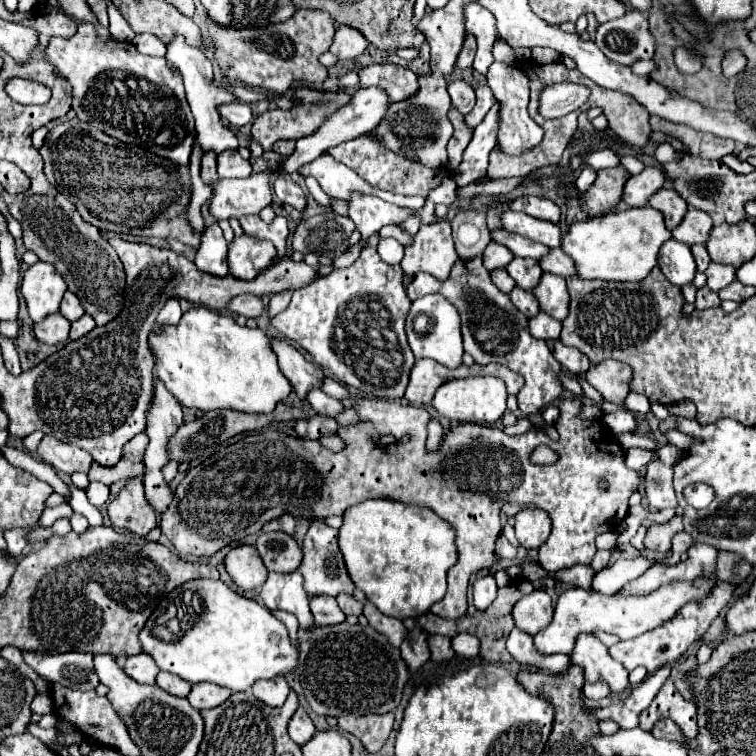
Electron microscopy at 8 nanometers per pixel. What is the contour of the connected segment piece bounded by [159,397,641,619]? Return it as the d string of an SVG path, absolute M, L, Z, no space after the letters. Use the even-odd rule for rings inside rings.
M581 397L559 399L557 407L561 415L555 421L555 427L559 427L557 441L549 439L541 429L535 427L523 435L505 435L497 427L463 423L443 435L437 451L427 449L427 411L423 407L403 405L389 399L359 399L353 403L353 407L359 413L359 423L339 427L337 435L343 439L345 449L337 453L321 447L313 439L291 437L279 431L265 431L245 435L241 437L241 441L235 441L219 453L213 453L205 461L193 465L187 477L179 483L173 503L161 515L161 531L173 541L181 555L207 557L217 553L221 547L231 545L233 541L241 541L251 533L259 533L267 521L277 519L283 513L289 513L293 517L325 519L331 515L343 515L345 509L349 509L351 505L383 497L407 505L427 507L435 511L441 519L451 523L457 547L457 563L447 573L447 595L437 601L431 611L443 619L459 619L467 611L469 577L479 569L493 567L495 563L495 541L501 533L499 511L505 503L531 503L533 507L549 513L552 531L545 545L539 547L539 565L545 571L553 573L559 569L569 569L577 563L589 565L597 551L597 535L601 535L603 531L615 531L621 525L627 515L627 499L631 497L631 493L639 491L641 485L639 473L625 465L625 451L621 449L613 433L603 427L599 419L581 419ZM405 433L411 433L409 443L399 441ZM383 435L393 435L397 441L391 445L375 441ZM537 445L551 447L557 453L557 461L553 465L531 463L531 453ZM601 481L605 481L607 487L601 487Z

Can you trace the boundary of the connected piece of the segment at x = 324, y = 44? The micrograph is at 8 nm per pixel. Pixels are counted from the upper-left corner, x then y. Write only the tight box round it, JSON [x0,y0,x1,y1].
[207,9,335,93]

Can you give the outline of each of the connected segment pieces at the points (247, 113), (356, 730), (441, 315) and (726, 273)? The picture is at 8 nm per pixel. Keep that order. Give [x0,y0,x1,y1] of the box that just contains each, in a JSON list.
[[219,103,253,127],[339,713,395,753],[407,295,463,367],[705,263,735,291]]

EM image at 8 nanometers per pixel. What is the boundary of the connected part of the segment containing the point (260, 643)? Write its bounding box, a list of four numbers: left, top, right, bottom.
[141,579,297,691]

